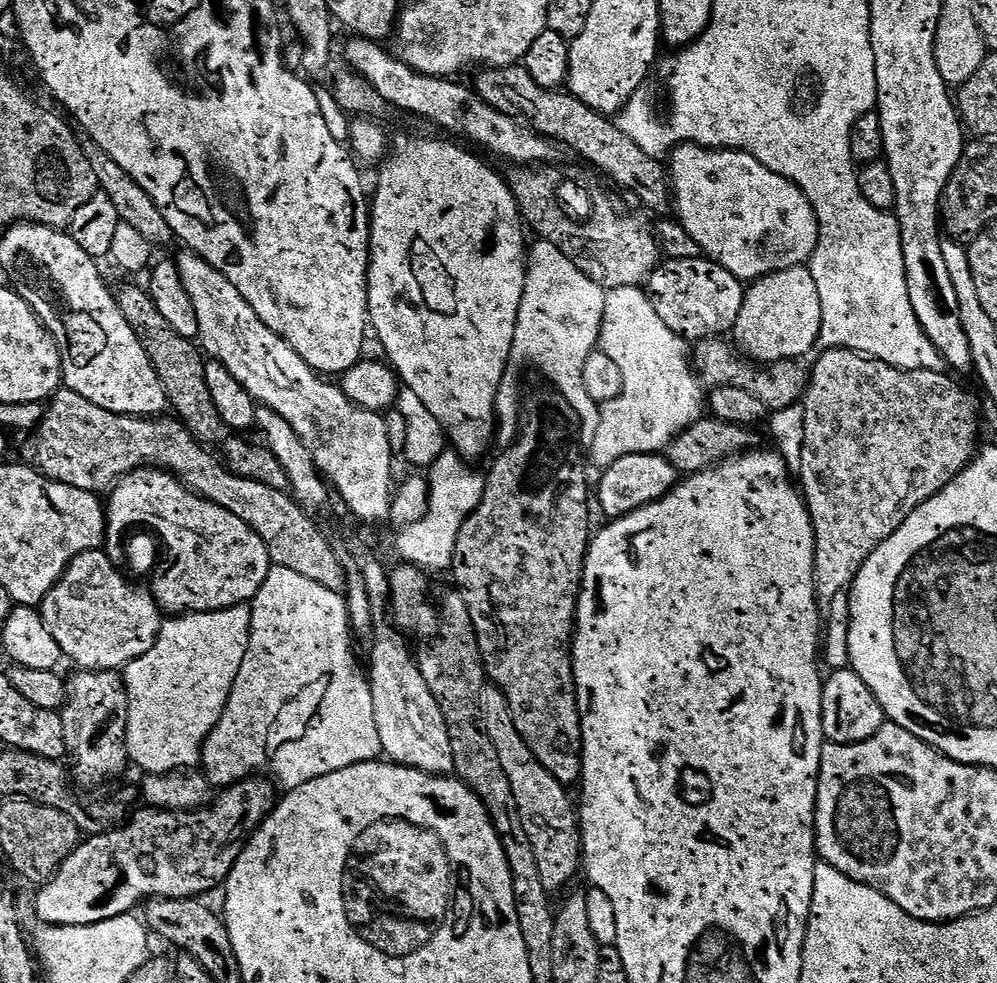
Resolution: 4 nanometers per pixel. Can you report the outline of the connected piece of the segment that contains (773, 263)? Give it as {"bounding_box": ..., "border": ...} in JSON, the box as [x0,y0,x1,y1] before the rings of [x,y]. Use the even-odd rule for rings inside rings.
{"bounding_box":[666,142,820,282],"border":[[[680,142],[677,143],[670,153],[670,159],[666,164],[666,171],[672,185],[674,212],[676,208],[676,213],[674,213],[675,219],[686,230],[686,234],[690,234],[690,238],[694,238],[694,242],[698,242],[701,253],[707,259],[714,261],[716,264],[721,264],[723,268],[730,270],[730,274],[734,274],[739,280],[745,282],[761,280],[764,276],[774,274],[778,270],[799,268],[811,261],[814,250],[820,241],[820,223],[816,217],[815,210],[812,208],[812,204],[793,180],[782,178],[782,174],[774,174],[774,170],[766,170],[766,166],[762,166],[762,162],[758,162],[758,158],[754,158],[750,154],[735,148],[703,148],[697,144]]]}

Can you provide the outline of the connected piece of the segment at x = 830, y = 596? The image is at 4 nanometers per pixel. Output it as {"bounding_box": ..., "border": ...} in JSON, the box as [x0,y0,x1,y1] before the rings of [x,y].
{"bounding_box":[798,348,980,610],"border":[[[830,348],[819,354],[821,356],[817,358],[816,365],[810,368],[808,391],[805,392],[802,401],[805,410],[805,446],[802,449],[802,470],[798,475],[798,484],[802,489],[816,535],[814,558],[816,603],[821,609],[828,610],[840,595],[843,597],[851,589],[853,582],[856,581],[856,575],[862,570],[870,554],[874,554],[877,546],[889,540],[900,529],[902,522],[906,522],[906,518],[910,518],[910,514],[914,514],[914,510],[922,506],[922,502],[937,496],[959,472],[972,463],[978,452],[976,439],[980,436],[980,416],[976,413],[975,402],[964,393],[964,388],[958,381],[951,380],[956,378],[949,375],[947,371],[910,370],[907,372],[881,360],[874,360],[870,356],[851,352],[849,348]]]}

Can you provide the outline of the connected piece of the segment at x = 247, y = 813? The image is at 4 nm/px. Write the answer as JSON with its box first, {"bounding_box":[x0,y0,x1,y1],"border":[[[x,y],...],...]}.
{"bounding_box":[36,774,278,928],"border":[[[257,774],[248,777],[246,780],[239,780],[236,784],[215,793],[214,799],[207,806],[195,812],[166,812],[158,808],[145,807],[144,812],[140,812],[136,817],[133,815],[123,826],[117,826],[110,832],[105,832],[102,836],[88,836],[79,846],[72,851],[70,858],[66,858],[66,862],[62,862],[62,866],[52,879],[47,881],[39,889],[40,892],[36,896],[36,916],[40,919],[41,925],[47,926],[57,924],[58,926],[66,926],[69,928],[90,928],[99,926],[102,922],[106,922],[110,918],[118,918],[135,913],[145,902],[149,900],[190,900],[193,898],[207,897],[207,892],[212,892],[221,887],[224,881],[228,879],[230,870],[234,866],[234,862],[240,856],[240,847],[247,841],[249,835],[256,831],[264,820],[272,812],[278,803],[278,788],[271,779],[265,778],[263,775]]]}

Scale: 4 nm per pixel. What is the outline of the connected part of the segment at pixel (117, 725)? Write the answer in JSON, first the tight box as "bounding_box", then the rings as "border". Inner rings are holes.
{"bounding_box":[59,670,130,789],"border":[[[80,670],[75,673],[77,676],[68,676],[66,683],[68,686],[68,697],[64,699],[64,707],[60,709],[59,714],[62,718],[62,730],[66,734],[66,750],[68,751],[67,759],[72,760],[70,763],[71,771],[74,773],[74,780],[81,789],[96,788],[99,784],[104,784],[107,780],[116,780],[123,774],[127,768],[130,768],[128,759],[128,687],[124,685],[123,675],[119,671],[98,672],[95,670]]]}

